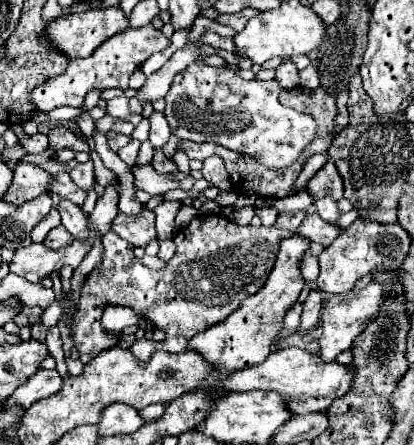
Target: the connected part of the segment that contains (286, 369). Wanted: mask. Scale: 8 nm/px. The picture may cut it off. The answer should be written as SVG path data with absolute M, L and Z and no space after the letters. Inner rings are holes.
M284 348L272 352L260 366L252 366L248 370L238 370L222 380L222 386L232 392L250 392L250 390L276 390L288 402L288 408L294 414L308 412L324 412L332 404L334 398L348 394L352 388L354 370L352 366L344 366L336 360L322 362L318 354L310 354L302 348Z

